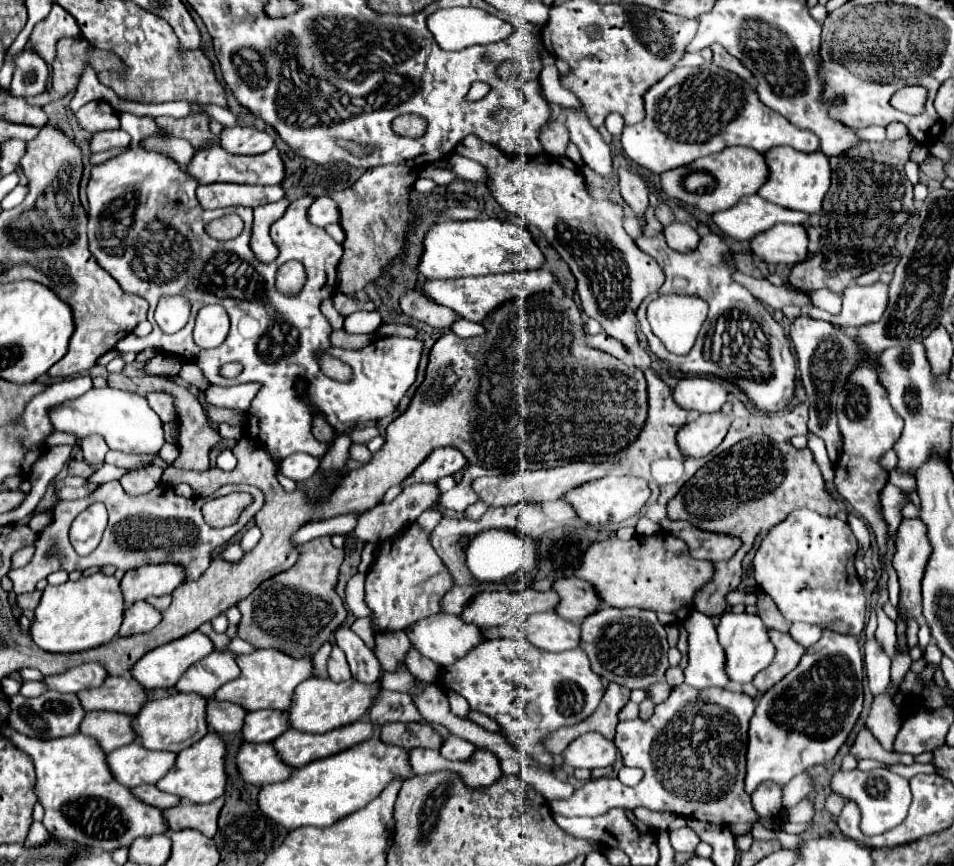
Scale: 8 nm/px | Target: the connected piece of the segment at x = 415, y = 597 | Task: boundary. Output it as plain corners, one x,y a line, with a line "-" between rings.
417,525
407,527
393,539
387,539
377,549
377,561
365,579
365,603
373,617
373,633
389,633
407,629
413,621
429,617
439,611
439,599
453,585
453,579
429,545
429,535
419,531

